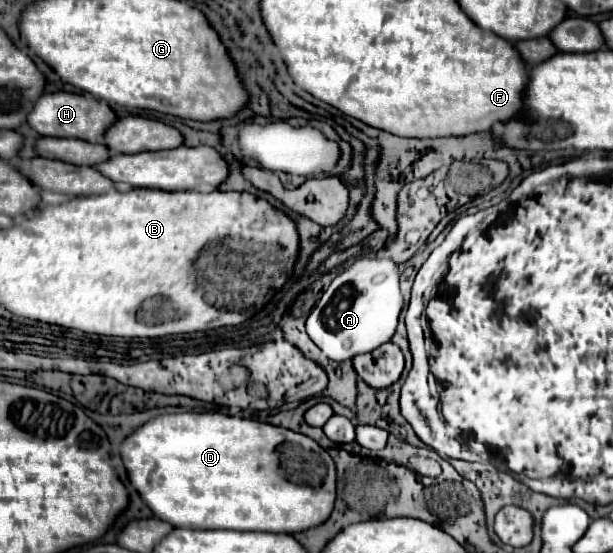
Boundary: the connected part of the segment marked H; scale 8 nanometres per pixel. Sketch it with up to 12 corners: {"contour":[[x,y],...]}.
{"contour":[[43,94],[27,116],[41,136],[101,142],[113,110],[89,94]]}

